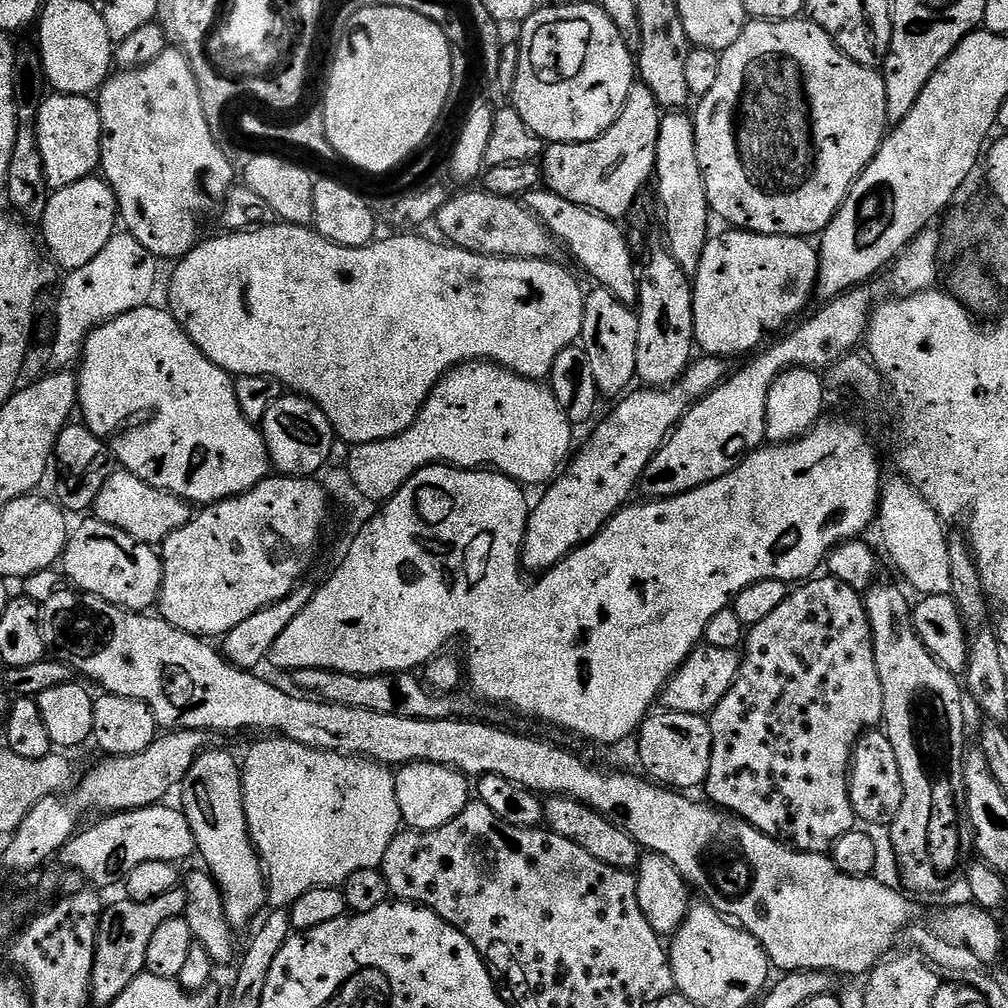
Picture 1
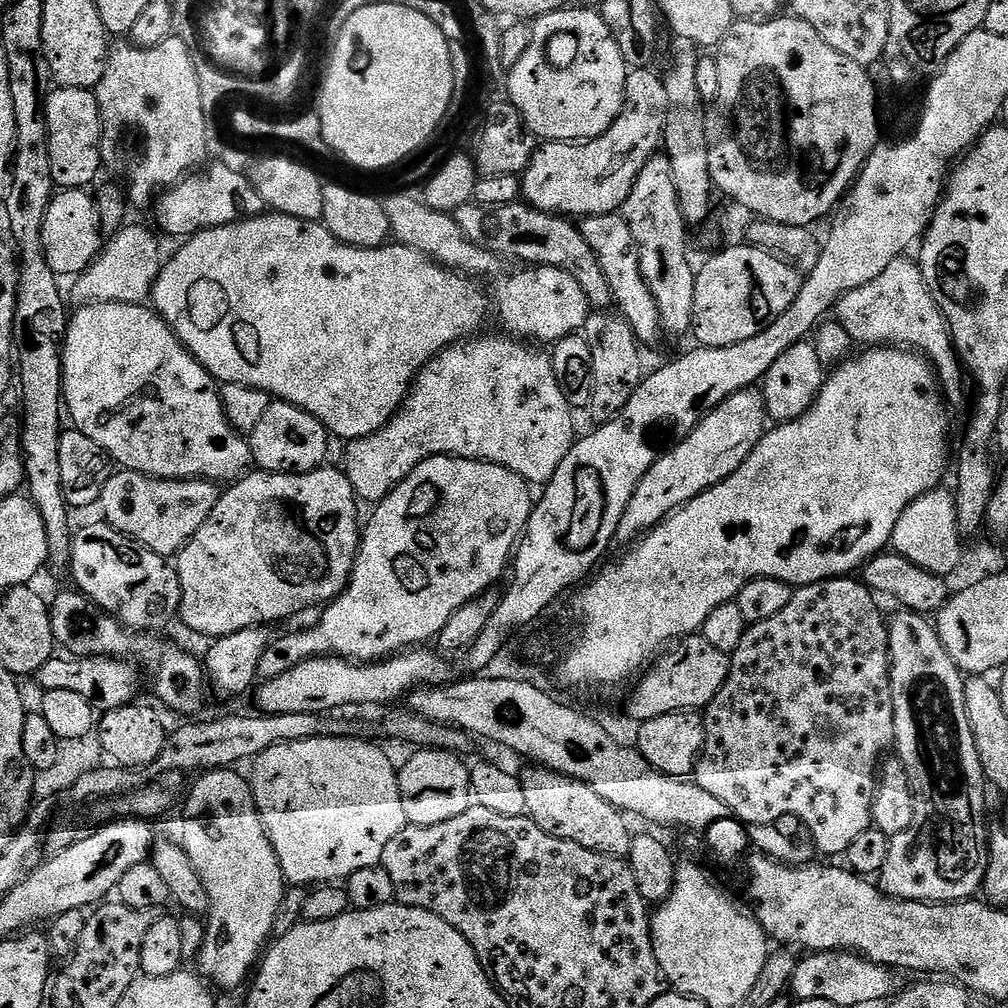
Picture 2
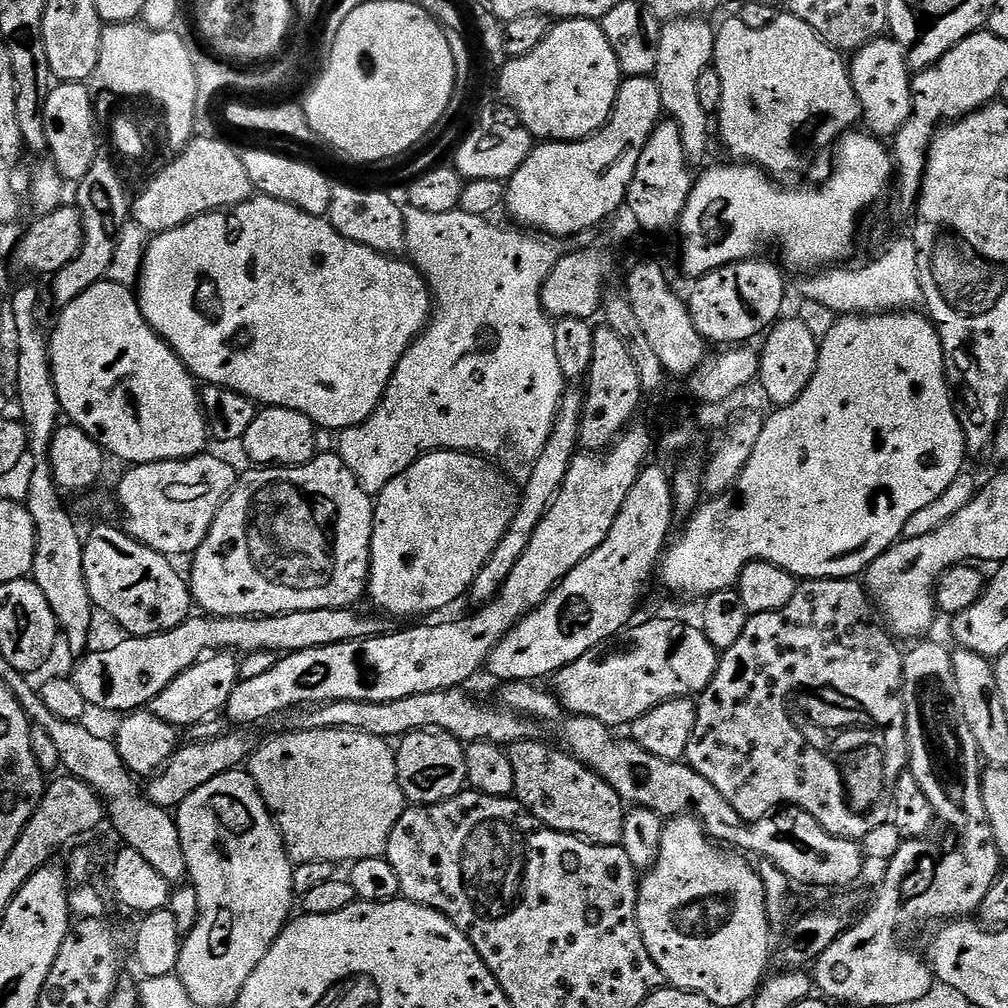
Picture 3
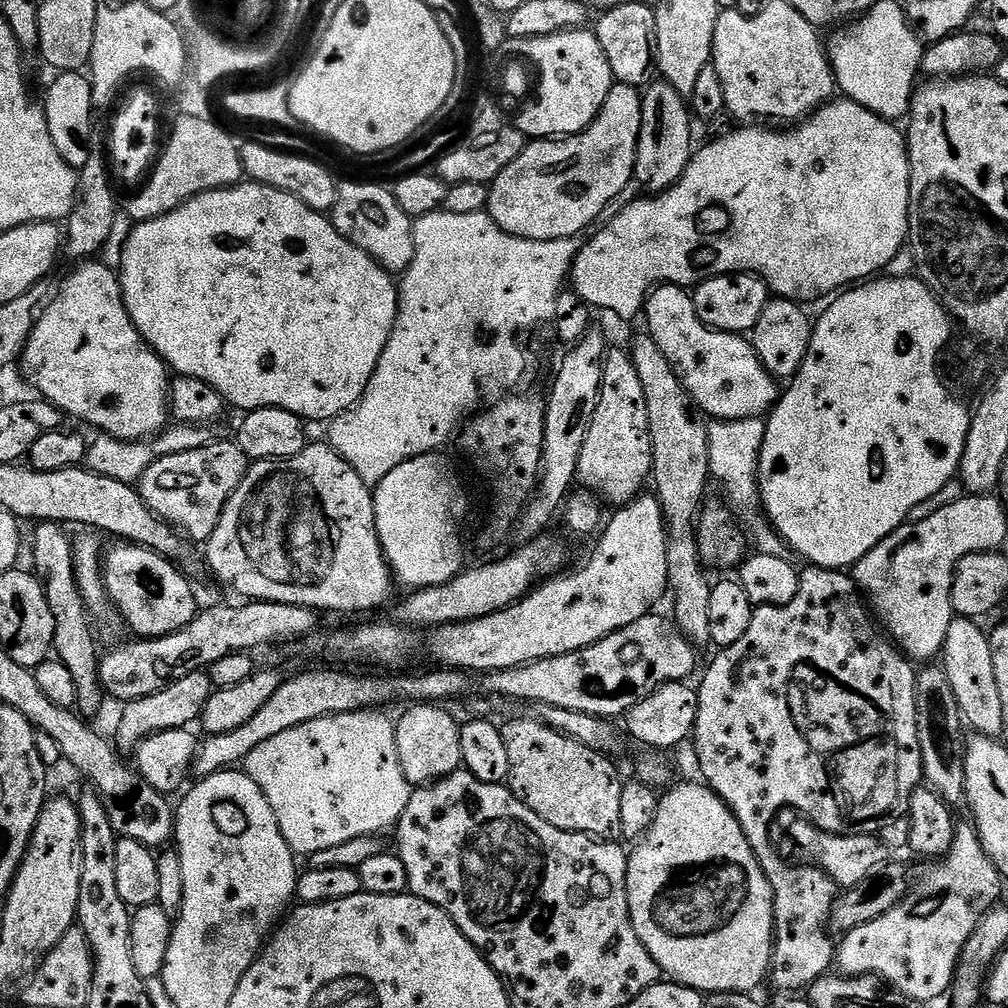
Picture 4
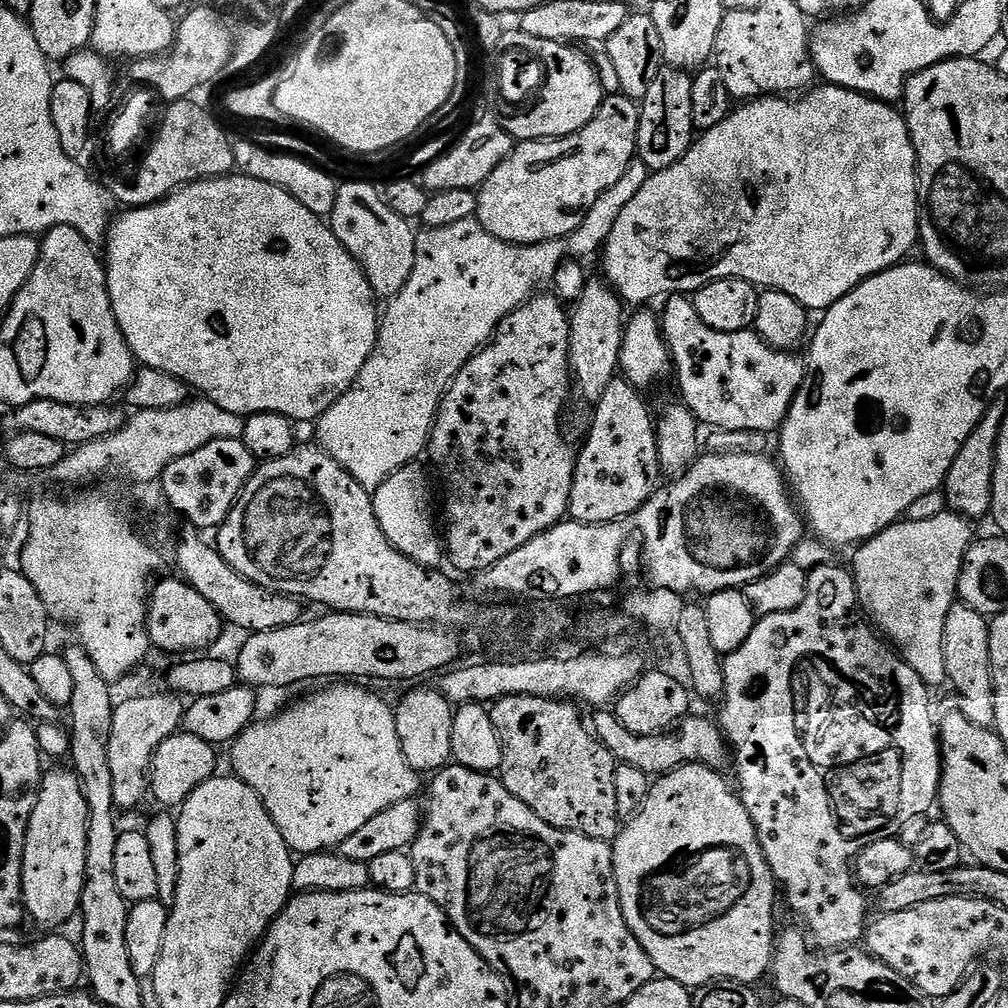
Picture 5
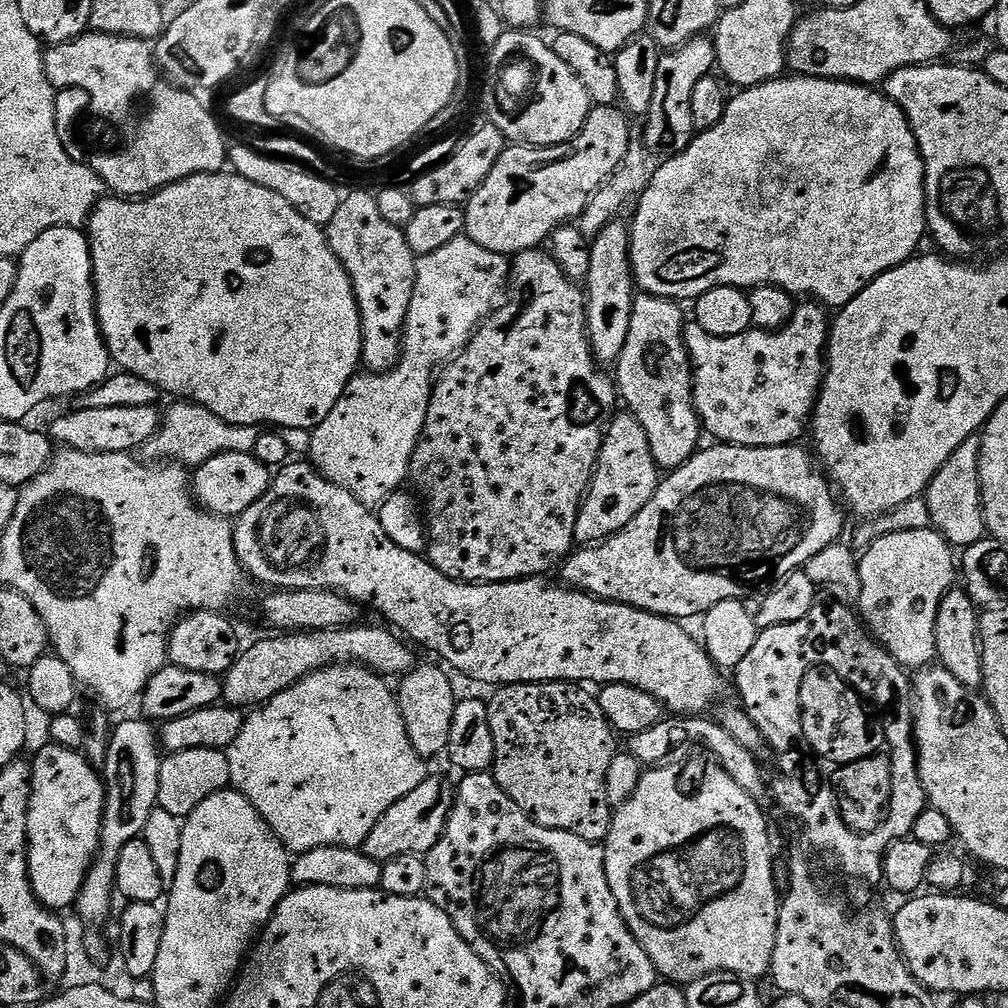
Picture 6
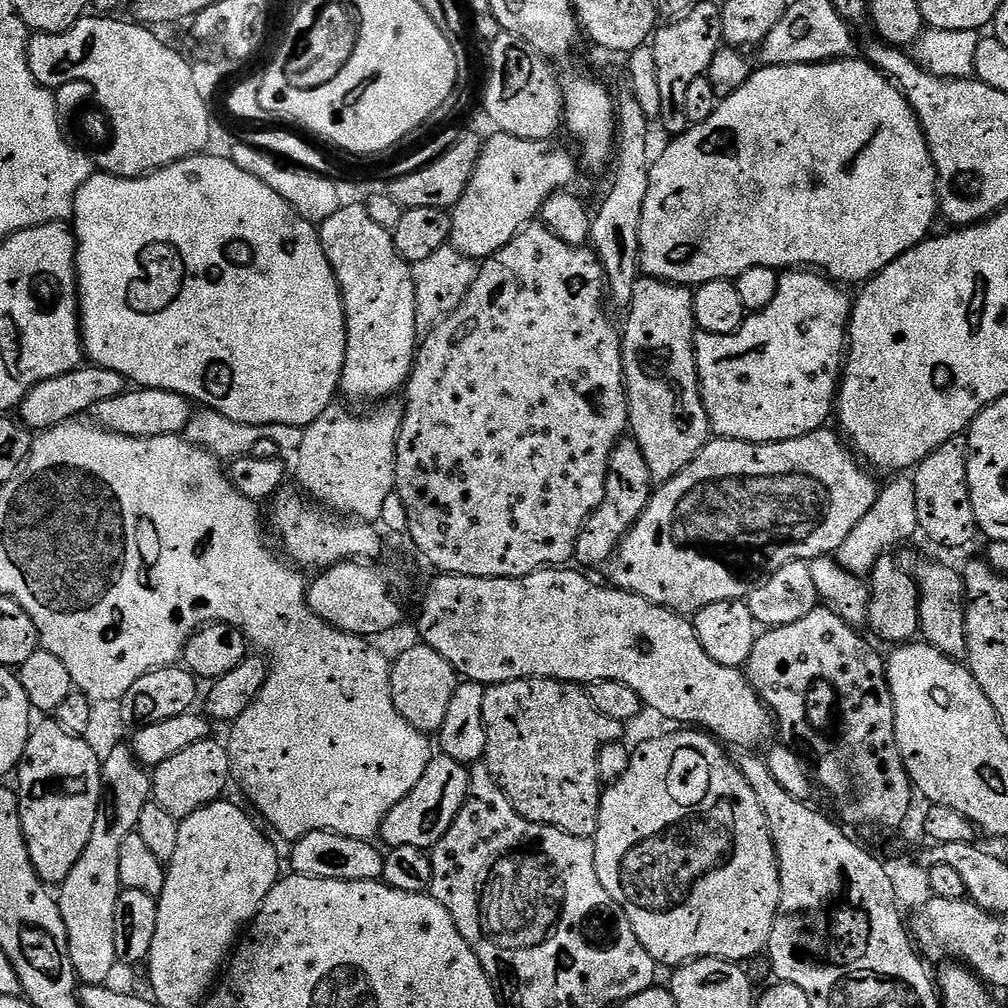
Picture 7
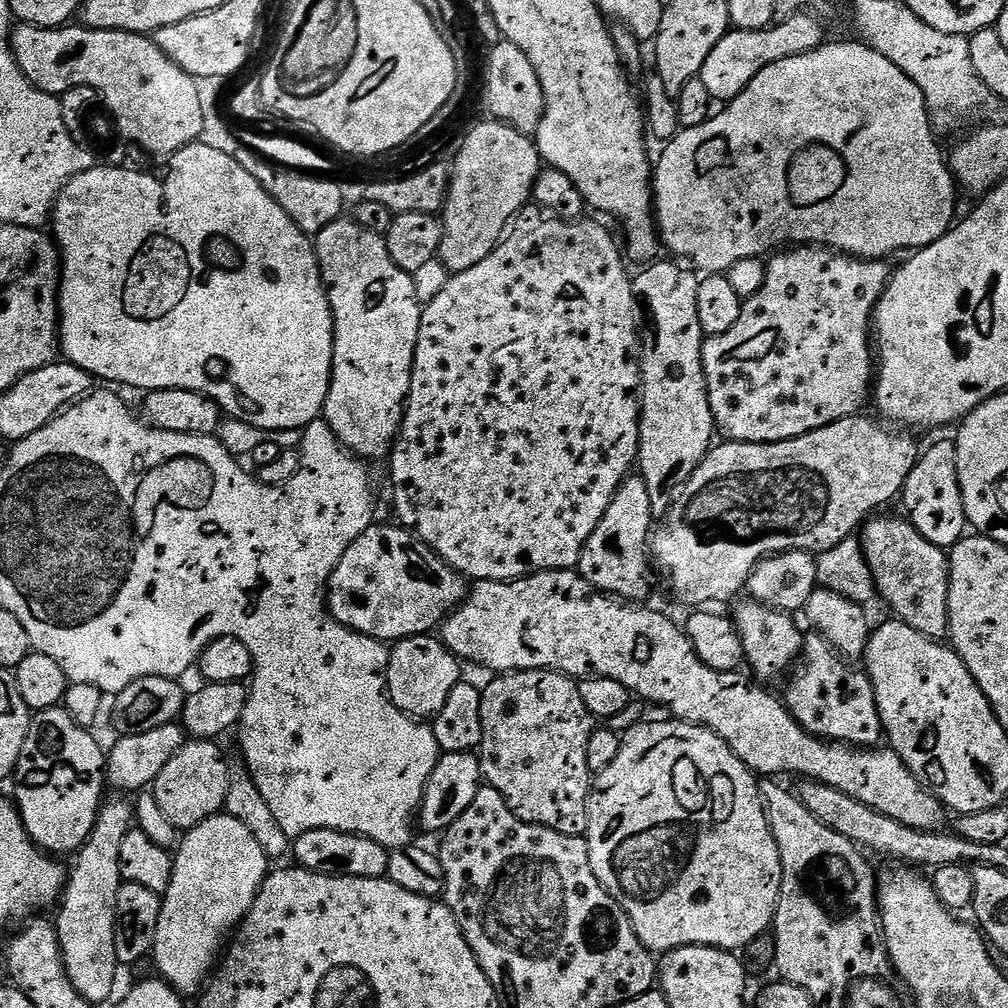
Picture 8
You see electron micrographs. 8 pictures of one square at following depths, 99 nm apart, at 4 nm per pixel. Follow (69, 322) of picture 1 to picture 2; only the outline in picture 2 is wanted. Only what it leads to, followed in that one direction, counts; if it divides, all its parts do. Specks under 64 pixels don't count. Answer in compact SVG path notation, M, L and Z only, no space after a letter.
M142 226L119 229L115 238L119 244L108 243L98 259L73 284L77 303L122 301L127 304L143 303L149 299L162 267L160 246L155 236Z

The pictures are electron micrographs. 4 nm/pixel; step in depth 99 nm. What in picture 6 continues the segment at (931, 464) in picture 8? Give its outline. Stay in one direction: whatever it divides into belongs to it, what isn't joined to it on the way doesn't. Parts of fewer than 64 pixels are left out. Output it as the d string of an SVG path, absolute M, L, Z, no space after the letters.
M966 438L928 483L923 500L928 503L931 527L948 539L953 549L969 548L974 542L985 539L984 511L982 510L982 486L980 485L980 438Z

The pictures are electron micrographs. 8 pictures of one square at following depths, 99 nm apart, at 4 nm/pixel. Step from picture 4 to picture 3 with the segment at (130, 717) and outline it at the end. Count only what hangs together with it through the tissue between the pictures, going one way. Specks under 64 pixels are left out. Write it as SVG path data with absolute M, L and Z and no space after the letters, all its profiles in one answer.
M228 650L203 657L193 668L178 674L178 678L174 678L174 682L170 682L170 686L166 686L162 694L153 698L150 711L158 718L162 718L162 722L172 725L177 730L191 729L193 724L211 720L217 714L223 713L227 709L230 694L234 694L236 685L241 681L241 661L235 658L237 659Z

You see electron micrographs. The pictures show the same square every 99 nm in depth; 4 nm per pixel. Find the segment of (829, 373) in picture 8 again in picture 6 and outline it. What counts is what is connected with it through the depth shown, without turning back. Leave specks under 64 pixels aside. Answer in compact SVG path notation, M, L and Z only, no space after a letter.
M800 302L793 307L792 316L789 317L788 323L783 328L779 330L749 330L730 338L711 336L702 331L695 322L689 323L684 330L684 345L688 348L688 359L692 362L692 400L696 403L696 412L700 415L703 431L707 435L709 432L710 435L716 436L712 438L717 441L726 444L741 444L744 448L769 448L770 446L797 443L801 439L799 436L803 432L805 435L806 429L809 427L812 409L815 408L820 394L820 385L824 383L826 349L830 331L830 316L827 314L829 315L819 303Z

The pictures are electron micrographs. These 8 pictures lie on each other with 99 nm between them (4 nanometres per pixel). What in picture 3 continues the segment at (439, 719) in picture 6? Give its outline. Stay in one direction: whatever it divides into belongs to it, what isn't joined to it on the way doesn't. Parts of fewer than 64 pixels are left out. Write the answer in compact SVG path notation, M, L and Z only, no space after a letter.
M439 730L409 732L399 744L395 749L398 786L409 805L437 804L465 791L468 784L465 745L454 739L450 733Z

